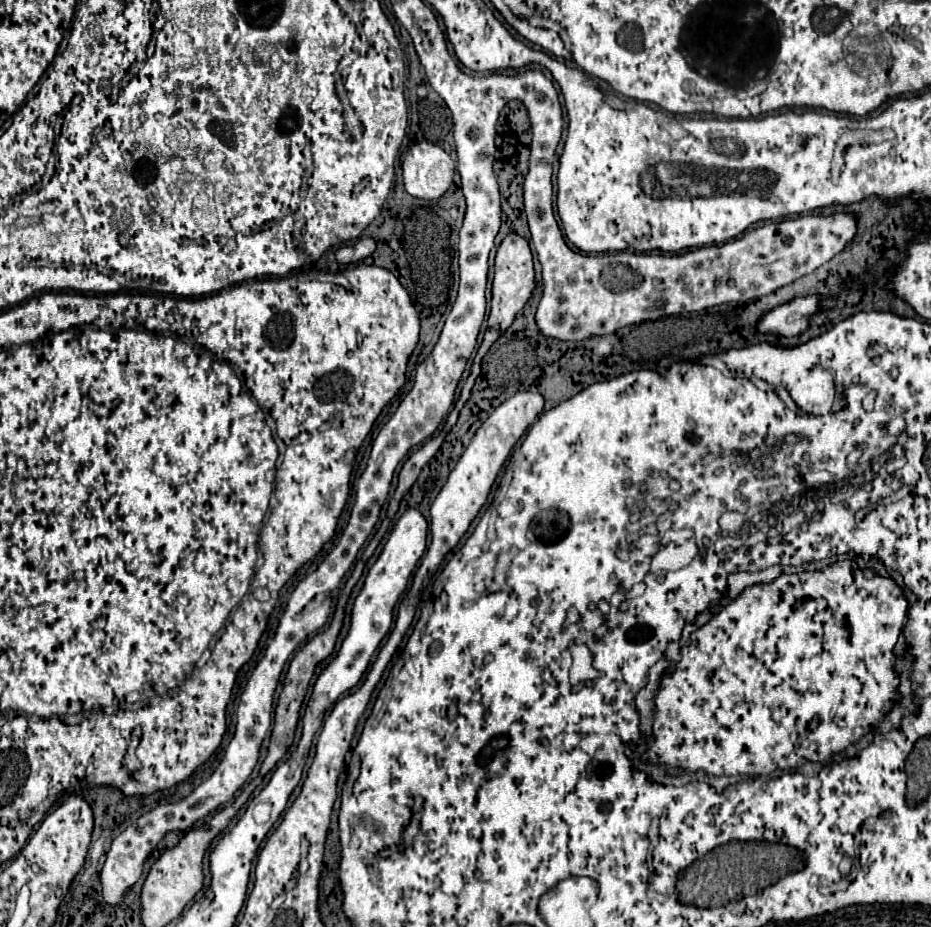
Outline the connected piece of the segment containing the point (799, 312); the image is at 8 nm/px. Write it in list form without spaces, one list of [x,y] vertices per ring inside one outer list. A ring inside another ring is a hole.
[[[817,297],[793,299],[791,303],[775,307],[771,313],[763,315],[763,319],[759,321],[759,331],[799,335],[807,329],[807,319],[817,311],[817,307],[819,307]]]

